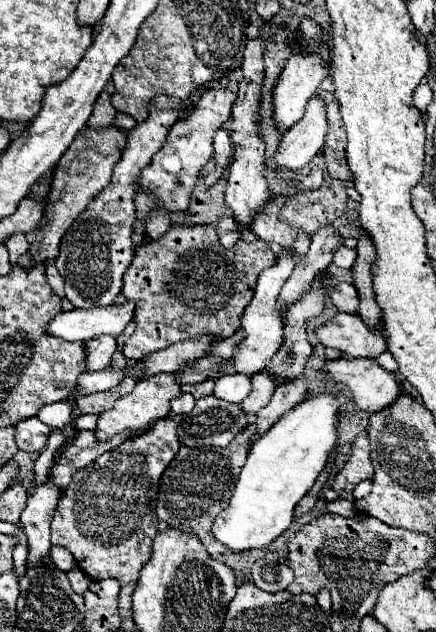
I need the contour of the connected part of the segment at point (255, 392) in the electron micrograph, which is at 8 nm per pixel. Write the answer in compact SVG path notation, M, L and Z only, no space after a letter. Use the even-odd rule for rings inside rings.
M259 372L251 378L251 392L249 396L239 404L247 416L257 414L273 396L275 390L275 380L269 376L269 372Z

